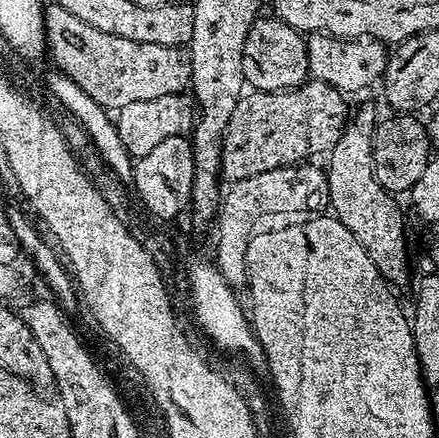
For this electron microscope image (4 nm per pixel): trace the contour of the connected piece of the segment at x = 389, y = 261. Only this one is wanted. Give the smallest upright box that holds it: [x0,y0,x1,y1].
[324,105,410,287]

